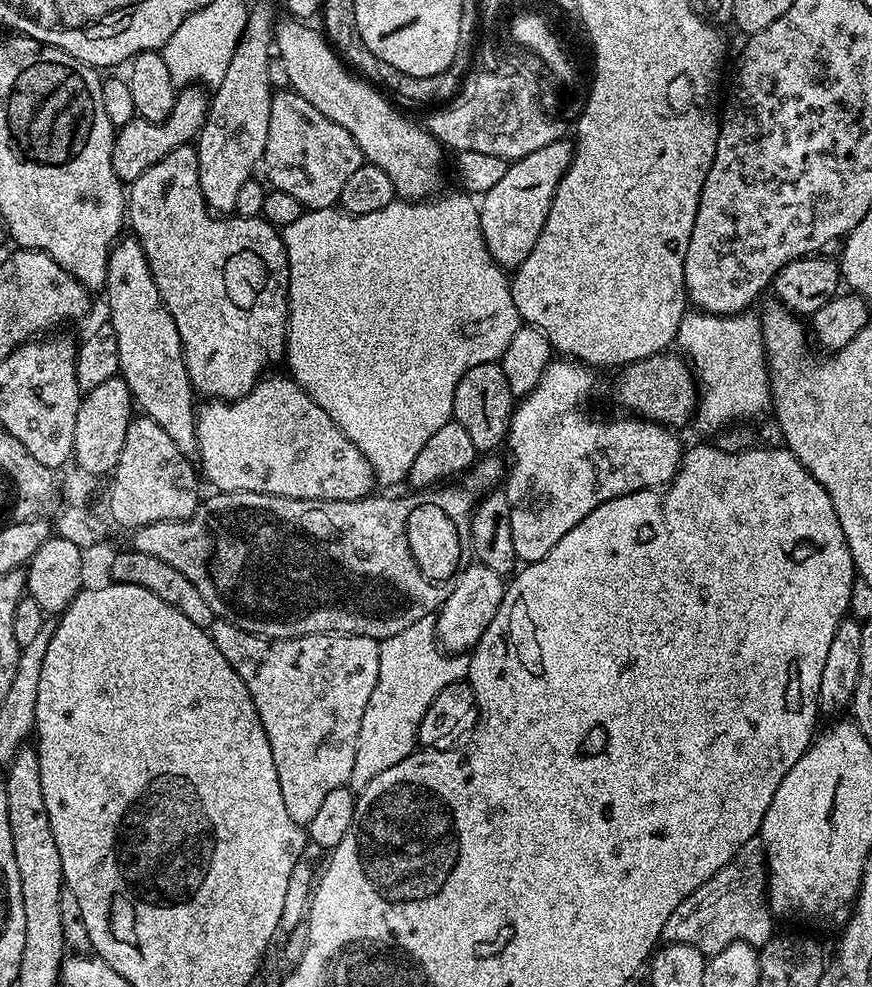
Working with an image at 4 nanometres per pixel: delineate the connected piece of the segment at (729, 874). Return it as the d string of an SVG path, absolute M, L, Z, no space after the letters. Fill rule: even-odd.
M759 835L750 838L729 864L722 866L714 878L710 878L698 890L694 890L666 918L663 939L670 944L689 944L705 957L726 950L736 940L744 944L762 946L774 935L774 917L768 907L768 869L764 859L764 843Z

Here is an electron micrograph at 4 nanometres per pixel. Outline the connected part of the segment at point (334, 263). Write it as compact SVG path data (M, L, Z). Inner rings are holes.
M441 195L439 198L429 198L423 202L409 202L397 198L392 201L390 206L382 206L382 210L374 210L374 214L358 214L357 216L352 216L349 212L343 211L336 206L330 208L313 208L305 210L302 218L298 218L298 222L294 222L294 226L286 226L282 230L284 244L288 248L288 342L286 345L286 365L288 364L289 369L287 368L287 371L296 384L302 386L302 390L306 390L306 394L310 394L310 398L314 398L314 402L318 402L318 406L322 406L322 410L326 410L326 414L330 414L330 418L334 418L338 430L342 430L342 434L346 434L346 438L350 438L350 442L354 442L354 446L358 446L358 450L366 458L366 462L370 462L377 485L400 483L403 485L407 481L410 466L414 466L414 458L418 458L418 450L422 450L422 446L426 446L427 440L437 430L442 430L444 424L452 420L454 390L458 386L462 374L466 374L466 370L470 370L470 366L497 363L502 353L506 350L506 346L510 346L510 338L514 338L514 334L522 326L522 321L518 314L518 306L514 306L512 285L509 277L506 275L505 269L496 263L496 259L490 254L490 250L482 238L480 209L477 201L471 195L459 195Z

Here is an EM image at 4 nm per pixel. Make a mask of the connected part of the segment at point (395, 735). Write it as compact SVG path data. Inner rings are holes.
M432 616L422 618L414 622L414 626L406 626L406 630L380 641L378 682L374 685L374 694L370 694L370 702L366 702L366 714L362 714L362 726L358 726L358 746L354 750L354 770L350 781L353 789L366 787L374 777L382 774L382 770L398 766L402 758L417 751L422 714L430 710L430 702L438 698L438 690L467 677L468 662L467 655L446 652L440 647L440 641L436 639L436 621Z

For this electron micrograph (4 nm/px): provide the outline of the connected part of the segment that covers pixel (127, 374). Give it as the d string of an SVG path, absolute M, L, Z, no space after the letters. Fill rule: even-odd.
M128 234L112 245L108 254L108 277L103 286L103 291L108 292L107 323L114 326L114 334L118 334L118 362L120 363L119 375L123 376L126 386L130 386L130 394L135 407L143 415L148 416L166 435L174 441L174 446L182 450L182 454L190 461L195 461L200 455L198 438L196 437L197 405L192 405L194 389L184 361L184 347L178 338L178 326L174 326L174 318L170 310L162 302L162 294L158 294L158 286L154 282L154 274L146 262L146 254L142 246L136 241L135 236Z

